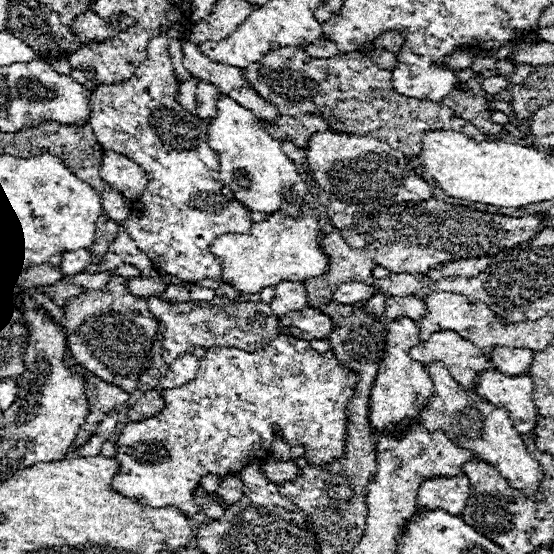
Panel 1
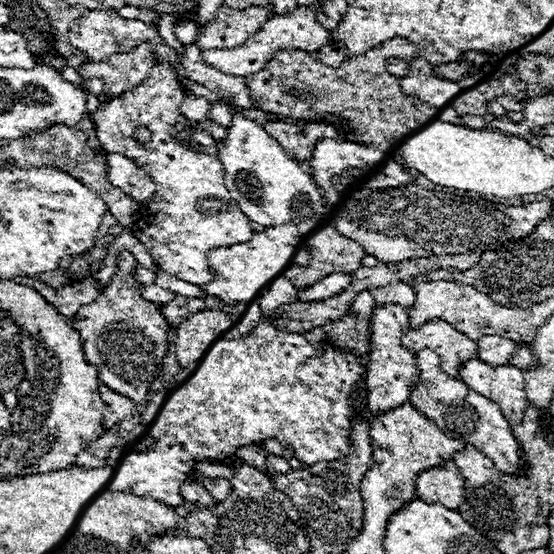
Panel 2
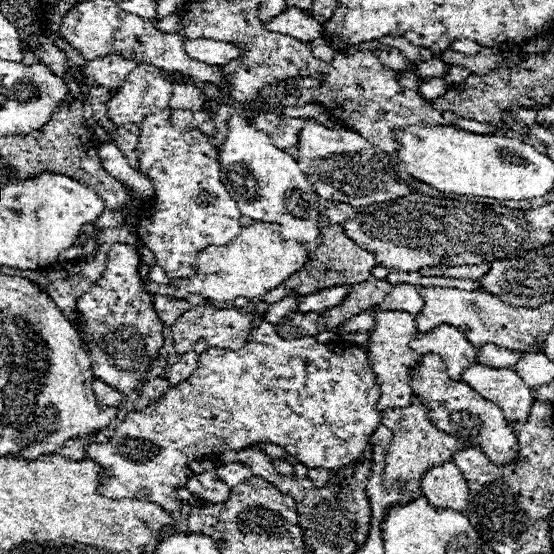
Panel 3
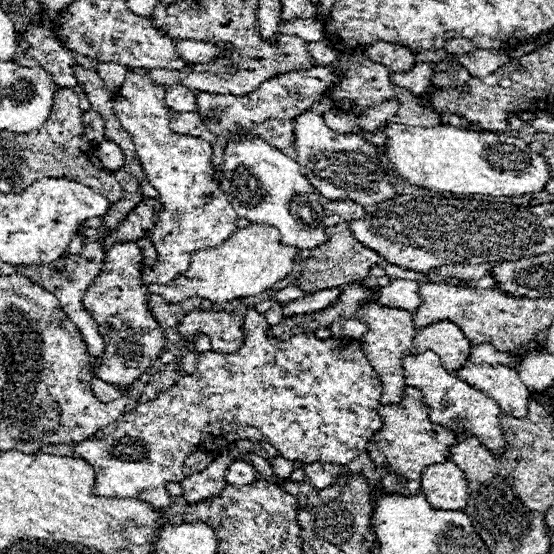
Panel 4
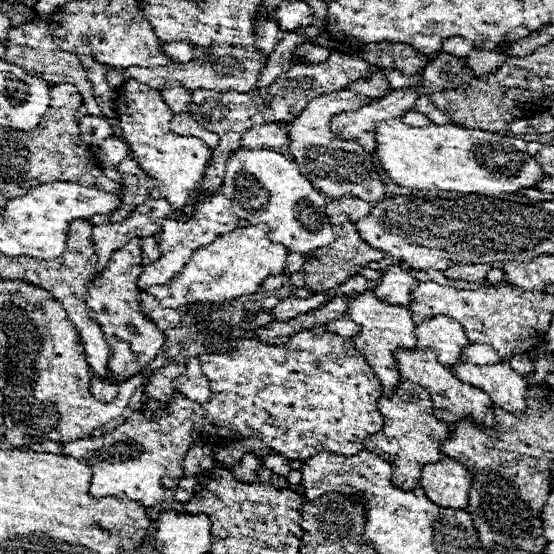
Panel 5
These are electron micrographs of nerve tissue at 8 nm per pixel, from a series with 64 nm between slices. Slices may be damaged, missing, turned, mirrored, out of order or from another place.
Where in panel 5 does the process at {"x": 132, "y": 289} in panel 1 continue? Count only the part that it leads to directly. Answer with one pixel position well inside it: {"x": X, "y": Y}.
{"x": 236, "y": 265}

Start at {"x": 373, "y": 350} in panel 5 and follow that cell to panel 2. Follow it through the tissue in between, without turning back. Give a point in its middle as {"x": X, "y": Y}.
{"x": 391, "y": 372}

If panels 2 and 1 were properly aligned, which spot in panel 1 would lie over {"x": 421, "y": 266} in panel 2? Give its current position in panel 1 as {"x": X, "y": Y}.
{"x": 431, "y": 276}

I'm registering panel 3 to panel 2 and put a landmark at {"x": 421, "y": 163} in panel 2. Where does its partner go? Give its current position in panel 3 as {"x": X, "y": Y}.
{"x": 431, "y": 173}

